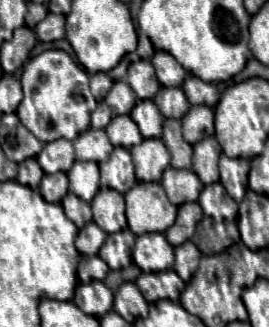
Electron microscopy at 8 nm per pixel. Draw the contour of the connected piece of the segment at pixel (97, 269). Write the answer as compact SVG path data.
M96 255L96 257L83 257L78 265L78 279L81 283L89 283L93 280L104 280L108 273L108 265Z

